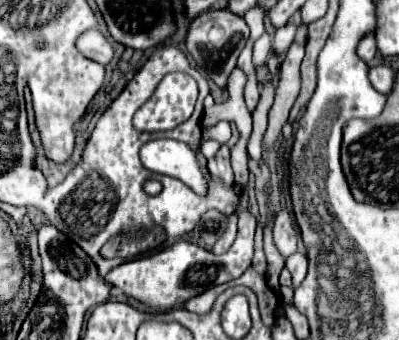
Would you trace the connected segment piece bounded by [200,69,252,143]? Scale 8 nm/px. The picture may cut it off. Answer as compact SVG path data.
M234 69L228 79L228 99L222 104L214 104L204 110L201 127L222 119L234 121L240 131L240 139L248 143L252 135L252 113L248 111L244 101L244 85L246 85L246 73L242 69Z

